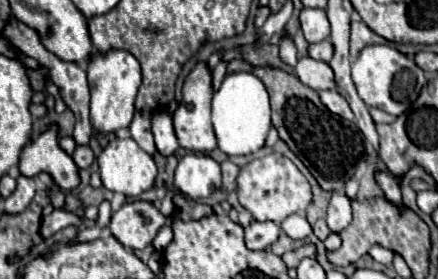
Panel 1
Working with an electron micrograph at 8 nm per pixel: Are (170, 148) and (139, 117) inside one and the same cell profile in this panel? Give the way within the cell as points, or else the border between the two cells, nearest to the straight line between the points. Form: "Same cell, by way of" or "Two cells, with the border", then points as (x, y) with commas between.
Two cells, with the border (153, 112), (151, 129), (154, 133), (154, 140), (157, 151)

